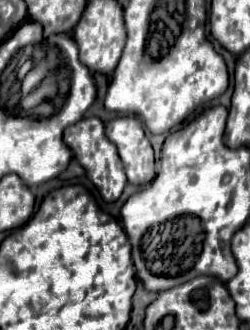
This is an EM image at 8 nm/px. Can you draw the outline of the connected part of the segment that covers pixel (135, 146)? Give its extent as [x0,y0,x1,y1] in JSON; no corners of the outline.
[107,116,155,184]

